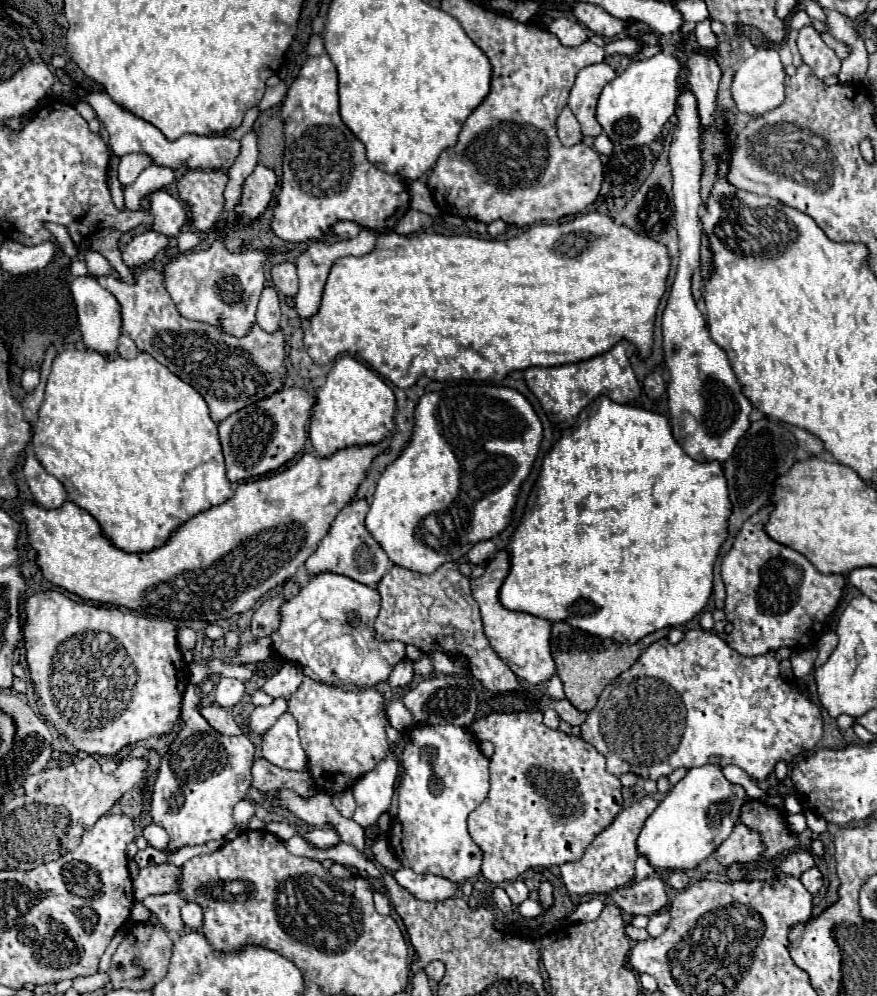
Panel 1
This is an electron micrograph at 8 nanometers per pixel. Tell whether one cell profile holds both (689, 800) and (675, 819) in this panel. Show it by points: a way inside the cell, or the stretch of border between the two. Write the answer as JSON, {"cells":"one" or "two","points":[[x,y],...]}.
{"cells":"one","points":[[681,810]]}

